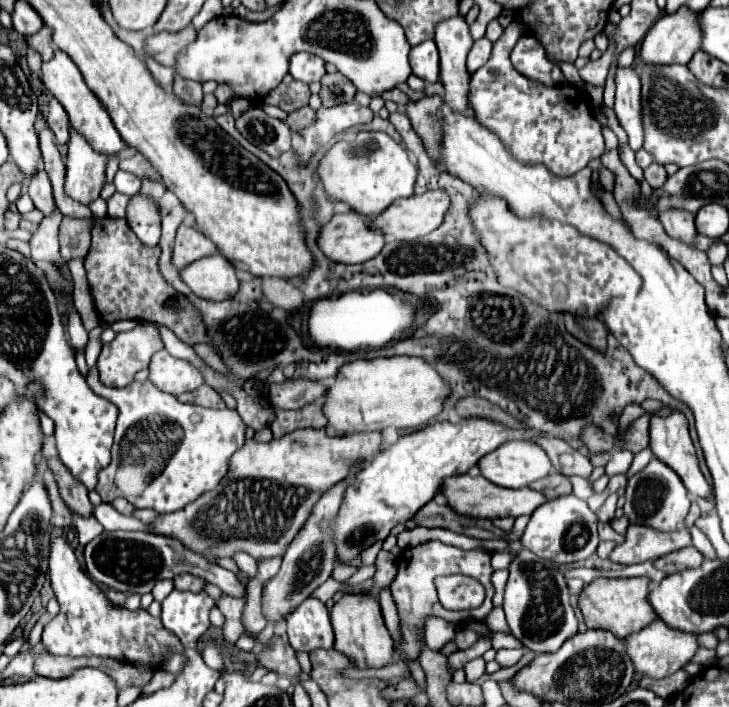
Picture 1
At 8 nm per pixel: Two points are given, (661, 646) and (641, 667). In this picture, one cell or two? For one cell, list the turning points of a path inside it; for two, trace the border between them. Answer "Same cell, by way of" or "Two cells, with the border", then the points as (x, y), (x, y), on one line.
Same cell, by way of (653, 658)

